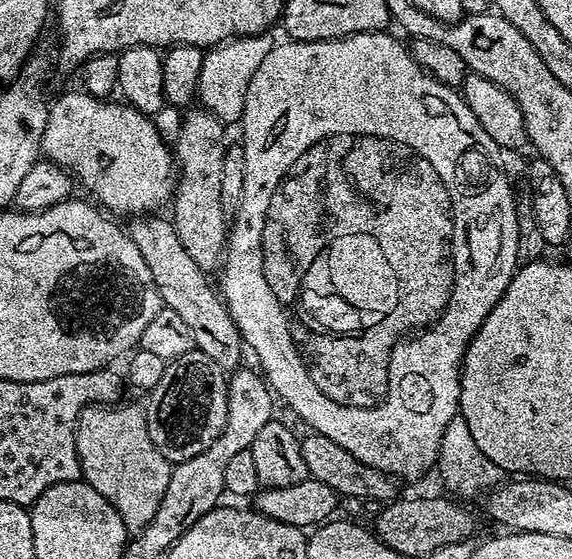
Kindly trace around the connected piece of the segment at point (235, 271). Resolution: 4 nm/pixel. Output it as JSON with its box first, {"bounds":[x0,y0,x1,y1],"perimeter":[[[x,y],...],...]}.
{"bounds":[219,30,519,480],"perimeter":[[[388,30],[372,31],[371,33],[359,33],[358,35],[348,35],[346,39],[324,39],[314,43],[298,43],[296,41],[278,42],[263,57],[263,62],[259,64],[259,69],[255,69],[255,77],[251,77],[251,85],[247,85],[247,101],[243,105],[243,113],[239,120],[240,126],[245,126],[245,164],[247,165],[247,177],[245,178],[245,188],[241,204],[237,206],[235,218],[227,231],[227,246],[225,249],[225,262],[219,272],[221,287],[219,283],[219,294],[225,301],[225,308],[231,313],[235,325],[239,329],[244,346],[253,350],[253,355],[257,358],[256,366],[260,374],[264,375],[270,391],[278,400],[281,399],[309,426],[310,432],[331,437],[335,445],[343,445],[351,457],[359,457],[363,465],[371,469],[382,471],[385,475],[392,475],[394,480],[401,479],[421,479],[430,470],[434,470],[437,462],[437,454],[443,441],[443,433],[447,433],[449,427],[454,426],[455,420],[459,415],[461,406],[461,365],[465,361],[465,350],[469,348],[470,341],[475,337],[475,333],[485,323],[485,318],[493,312],[495,305],[503,297],[507,285],[519,270],[519,260],[517,258],[517,246],[519,245],[519,229],[516,225],[516,201],[514,184],[509,184],[509,175],[505,172],[505,163],[501,160],[503,148],[495,145],[491,137],[483,130],[483,125],[479,125],[475,113],[467,109],[465,99],[460,90],[443,85],[435,77],[431,77],[429,72],[414,61],[410,48],[405,47],[396,39],[389,35]]]}

